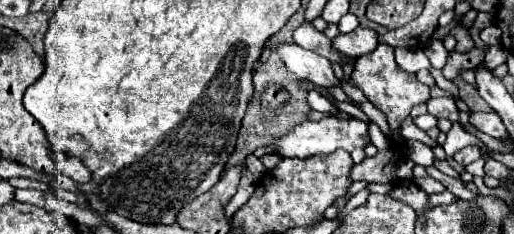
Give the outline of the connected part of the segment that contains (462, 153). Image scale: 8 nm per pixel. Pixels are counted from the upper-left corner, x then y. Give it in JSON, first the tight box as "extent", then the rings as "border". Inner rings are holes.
{"extent":[454,145,480,165],"border":[[[470,145],[470,147],[464,147],[464,149],[460,149],[458,153],[454,153],[454,161],[456,163],[460,163],[460,165],[470,165],[472,161],[476,161],[476,159],[480,159],[480,149],[478,147],[474,147],[474,145]]]}

